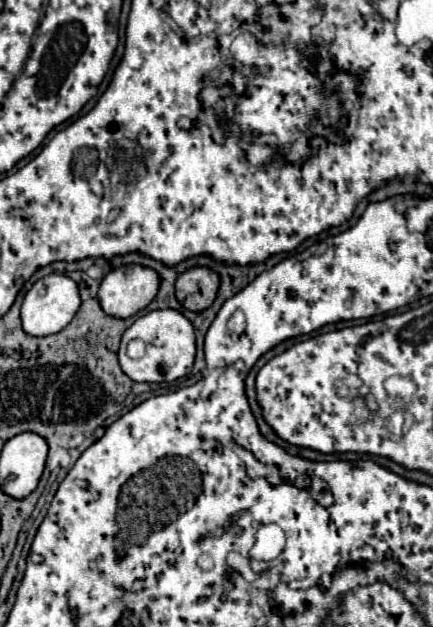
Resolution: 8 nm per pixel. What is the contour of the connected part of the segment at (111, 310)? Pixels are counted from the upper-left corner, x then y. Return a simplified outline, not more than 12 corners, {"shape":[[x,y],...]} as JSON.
{"shape":[[120,266],[102,278],[106,314],[130,318],[160,286],[154,270]]}

